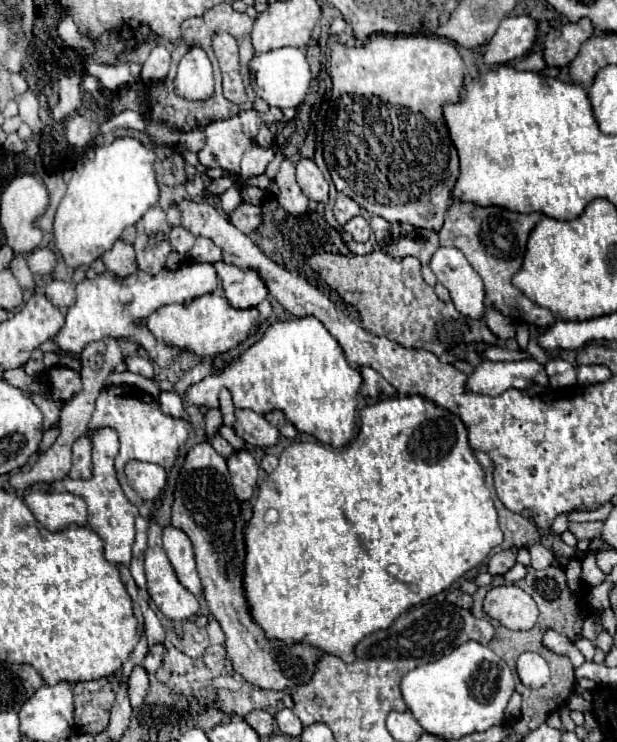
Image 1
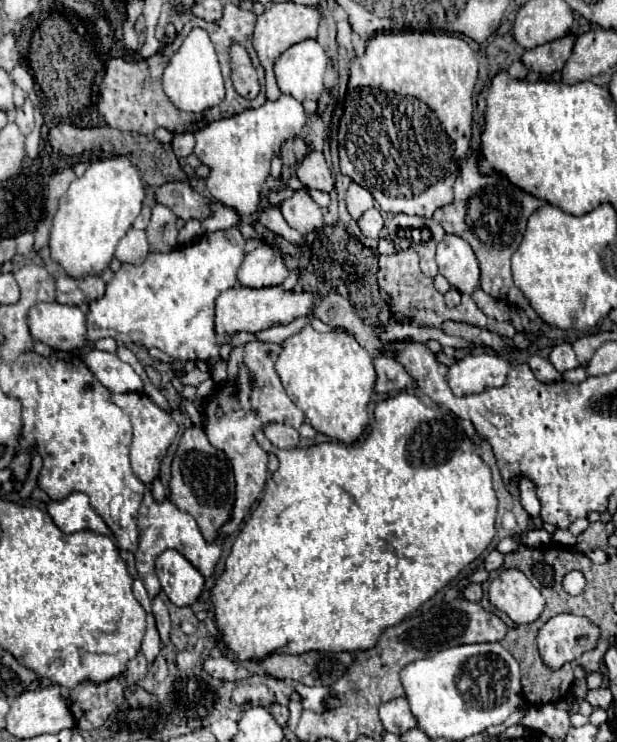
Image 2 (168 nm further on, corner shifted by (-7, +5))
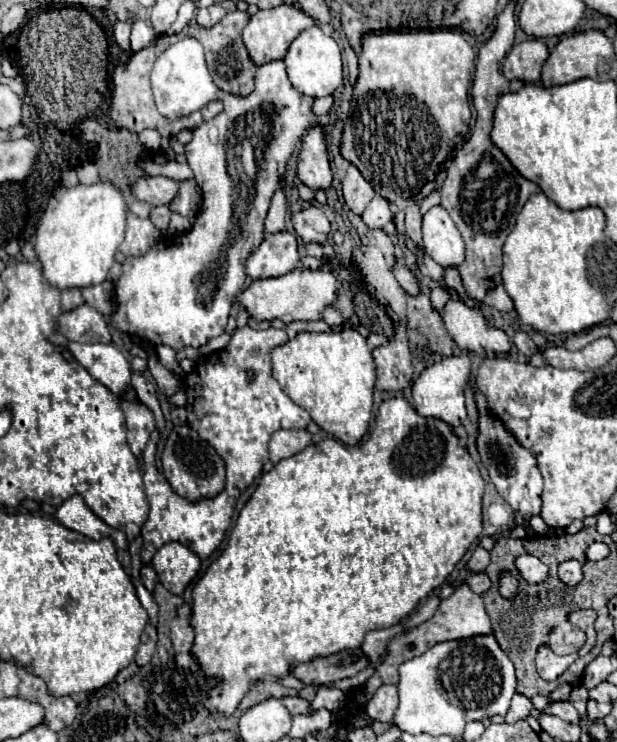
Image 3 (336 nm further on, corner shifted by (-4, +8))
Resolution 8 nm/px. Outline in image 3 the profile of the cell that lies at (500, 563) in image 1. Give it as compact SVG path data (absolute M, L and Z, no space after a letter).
M478 546L478 548L472 552L472 556L470 556L468 564L466 564L466 570L470 570L470 572L484 572L486 566L488 566L488 562L490 562L488 552Z

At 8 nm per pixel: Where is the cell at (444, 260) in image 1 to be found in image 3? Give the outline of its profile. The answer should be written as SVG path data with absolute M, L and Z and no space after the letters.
M432 206L422 216L424 248L440 266L458 266L464 260L464 240L444 206Z

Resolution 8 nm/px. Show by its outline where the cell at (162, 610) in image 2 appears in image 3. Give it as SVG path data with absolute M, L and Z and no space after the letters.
M142 564L142 568L140 568L140 580L144 582L144 586L148 590L154 590L154 586L156 586L156 572L154 572L152 564Z

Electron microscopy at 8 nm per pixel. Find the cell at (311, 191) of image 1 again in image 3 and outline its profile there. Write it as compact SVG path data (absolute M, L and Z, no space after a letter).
M320 126L308 130L298 152L298 178L312 190L324 190L332 182L326 140Z

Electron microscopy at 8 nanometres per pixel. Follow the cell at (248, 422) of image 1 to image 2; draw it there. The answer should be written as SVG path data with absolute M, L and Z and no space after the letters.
M269 423L263 427L265 437L279 449L291 449L299 443L299 433L297 429L283 425L283 423Z

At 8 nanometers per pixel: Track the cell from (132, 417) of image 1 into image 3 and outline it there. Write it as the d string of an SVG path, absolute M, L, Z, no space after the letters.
M122 400L122 410L126 416L126 428L128 428L128 444L136 456L142 454L152 430L154 430L154 416L152 412L138 402L126 402Z

